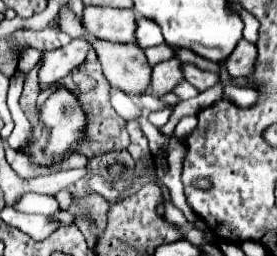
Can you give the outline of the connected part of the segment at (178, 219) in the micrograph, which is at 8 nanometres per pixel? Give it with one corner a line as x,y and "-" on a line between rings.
157,181
157,183
159,183
159,187
161,187
161,191
163,191
163,203
165,203
165,219
167,219
167,221
171,221
171,223
175,223
177,227
185,227
187,219
185,219
183,211
181,211
179,207
175,207
175,205
173,205
173,201
171,201
171,195
169,195
169,189
167,189
167,185
163,185
161,181

